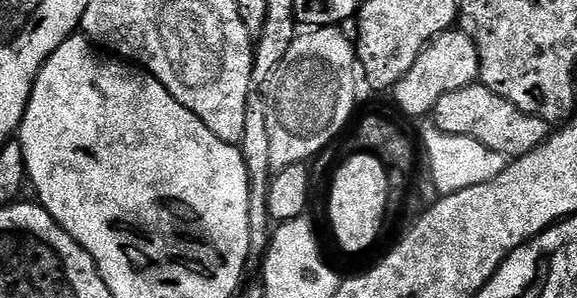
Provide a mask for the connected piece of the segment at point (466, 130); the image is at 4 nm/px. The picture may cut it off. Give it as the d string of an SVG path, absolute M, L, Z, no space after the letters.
M479 81L469 87L454 89L454 93L446 93L446 97L440 98L434 112L434 122L442 133L474 137L474 141L482 141L486 149L494 149L494 153L502 153L509 160L520 159L538 149L538 145L545 143L550 134L549 123L530 113L522 113L522 109L510 105L510 101L498 97L498 93Z

